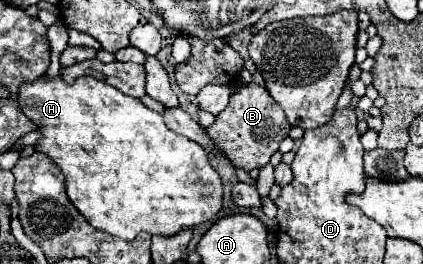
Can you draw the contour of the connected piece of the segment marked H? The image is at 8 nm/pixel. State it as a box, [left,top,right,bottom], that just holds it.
[18,74,222,242]

